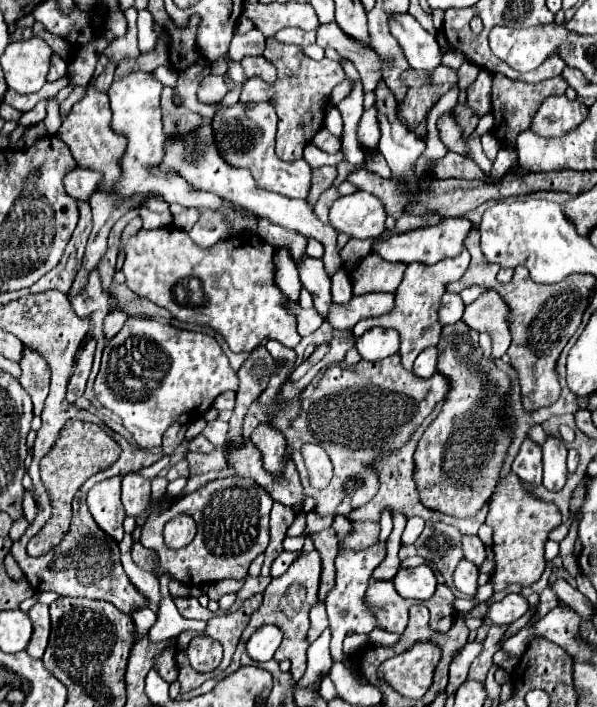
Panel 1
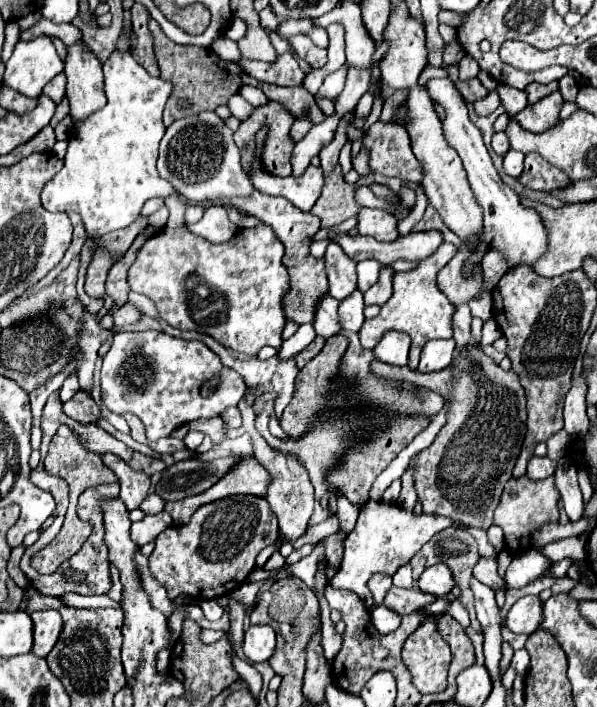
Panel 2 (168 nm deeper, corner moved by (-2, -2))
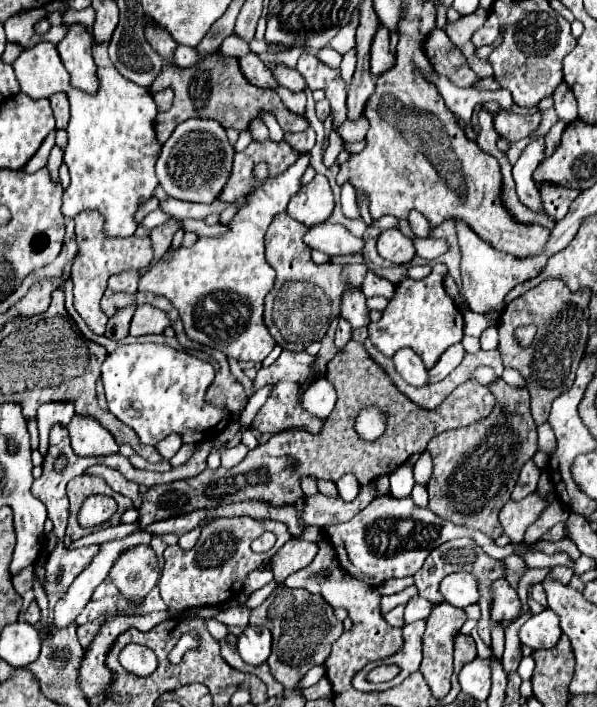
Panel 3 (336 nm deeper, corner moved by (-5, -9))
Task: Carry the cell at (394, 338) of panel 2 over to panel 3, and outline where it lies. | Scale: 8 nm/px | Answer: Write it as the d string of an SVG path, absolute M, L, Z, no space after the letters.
M403 348L399 350L399 354L393 356L395 368L397 372L403 376L403 380L415 388L421 388L429 382L429 374L427 368L423 366L421 358L411 350L411 348Z

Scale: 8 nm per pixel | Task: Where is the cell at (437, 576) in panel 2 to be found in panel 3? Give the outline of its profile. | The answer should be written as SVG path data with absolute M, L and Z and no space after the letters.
M449 574L441 582L441 594L447 602L451 602L451 606L465 608L479 602L479 582L473 574Z

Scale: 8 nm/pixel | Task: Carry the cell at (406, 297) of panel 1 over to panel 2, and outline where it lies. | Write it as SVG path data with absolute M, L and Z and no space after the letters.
M444 243L444 247L440 247L440 251L436 251L436 255L432 255L432 259L420 263L416 269L412 271L404 271L404 273L396 273L394 275L394 293L392 297L382 305L382 311L378 317L374 319L366 319L362 329L358 331L360 343L364 349L372 349L379 341L384 333L395 330L410 335L412 339L412 349L410 349L410 359L408 359L408 367L412 371L416 371L418 367L418 357L422 347L430 341L430 339L450 339L452 337L452 327L450 327L450 315L454 311L454 305L448 301L448 297L436 287L436 273L458 253L458 247L454 243Z

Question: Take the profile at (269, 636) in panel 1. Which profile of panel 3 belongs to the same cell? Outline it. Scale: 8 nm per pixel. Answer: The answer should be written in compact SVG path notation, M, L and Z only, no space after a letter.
M247 626L237 638L237 648L247 664L263 664L271 654L271 632L265 626Z

